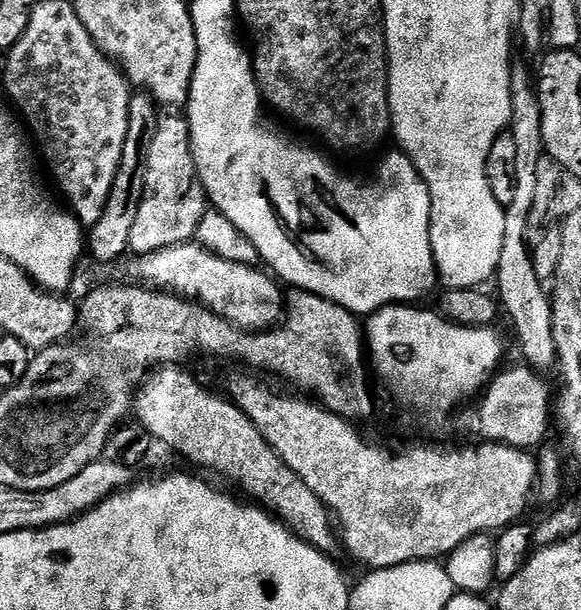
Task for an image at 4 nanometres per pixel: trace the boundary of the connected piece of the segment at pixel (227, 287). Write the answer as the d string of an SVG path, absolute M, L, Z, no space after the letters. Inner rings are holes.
M170 246L152 254L132 257L130 260L132 262L123 270L127 277L124 279L128 283L142 284L152 290L178 294L180 298L197 302L239 330L269 330L278 326L284 317L285 294L284 291L279 291L280 283L270 273L254 266L221 260L221 256L209 252L204 246Z

